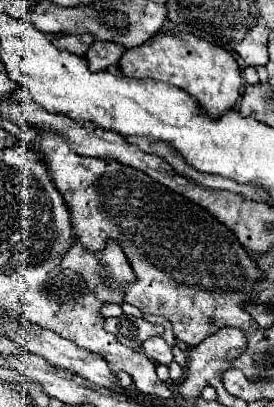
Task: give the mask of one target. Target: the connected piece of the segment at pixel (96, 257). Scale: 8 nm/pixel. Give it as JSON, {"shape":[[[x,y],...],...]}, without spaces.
{"shape":[[[74,240],[72,246],[68,248],[68,252],[64,254],[60,266],[78,272],[78,274],[84,278],[88,290],[92,290],[92,294],[96,294],[96,298],[98,298],[100,302],[122,304],[122,302],[124,302],[124,300],[122,300],[122,294],[124,294],[124,292],[122,292],[122,282],[124,282],[124,284],[132,284],[132,282],[136,280],[136,274],[134,274],[134,270],[132,270],[132,266],[130,266],[128,258],[124,256],[124,252],[120,250],[120,246],[118,246],[116,240],[114,240],[114,242],[110,240],[110,242],[104,246],[104,250],[100,250],[100,252],[90,252],[90,250],[86,250],[78,240]]]}

